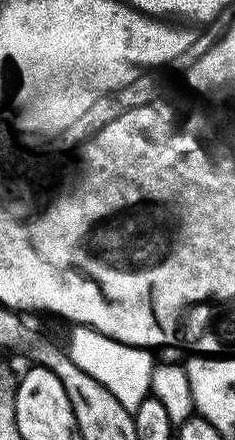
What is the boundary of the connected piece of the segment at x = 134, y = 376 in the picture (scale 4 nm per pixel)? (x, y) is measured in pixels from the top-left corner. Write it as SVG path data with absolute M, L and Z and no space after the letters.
M78 324L70 327L71 335L65 341L65 349L73 364L81 368L81 372L87 372L97 380L97 384L103 384L117 396L121 408L134 412L141 408L141 400L145 400L151 393L151 380L157 365L157 358L154 358L150 349L141 346L130 346L110 338L100 330L94 330L92 326L81 326Z

